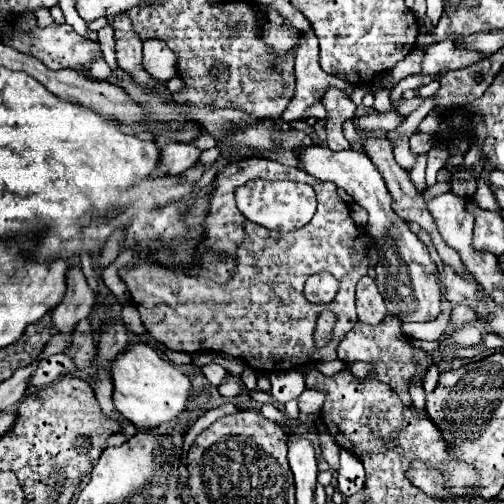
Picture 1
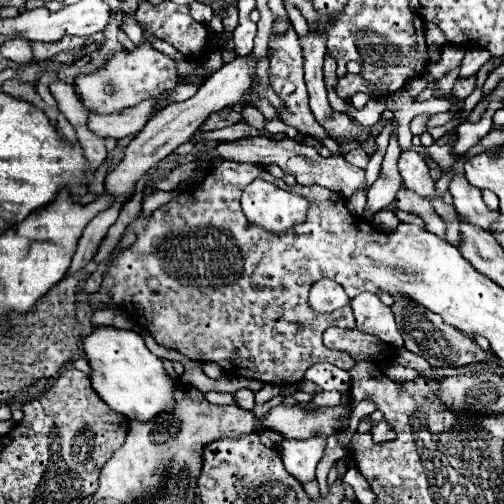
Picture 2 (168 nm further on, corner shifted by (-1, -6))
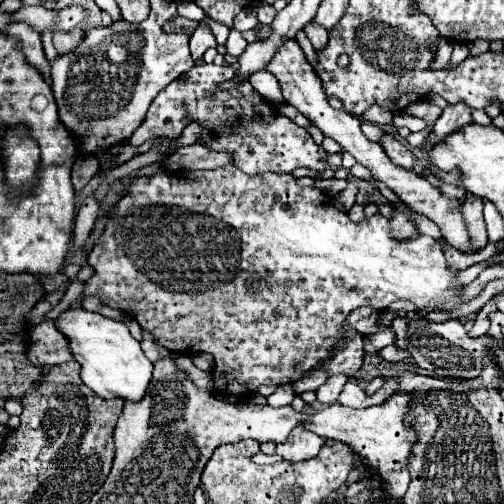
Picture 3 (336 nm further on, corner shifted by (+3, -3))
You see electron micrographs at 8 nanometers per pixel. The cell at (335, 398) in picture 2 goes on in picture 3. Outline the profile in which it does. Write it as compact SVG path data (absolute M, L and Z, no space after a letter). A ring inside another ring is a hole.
M332 375L332 377L328 377L326 383L316 391L318 403L322 403L322 405L334 403L338 399L338 395L340 395L340 391L342 391L346 381L348 381L346 375Z

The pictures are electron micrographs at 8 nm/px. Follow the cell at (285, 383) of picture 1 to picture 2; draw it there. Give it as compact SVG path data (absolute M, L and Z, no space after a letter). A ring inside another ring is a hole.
M316 364L306 372L304 380L312 380L322 390L338 390L342 394L348 394L350 386L350 374L332 364Z

